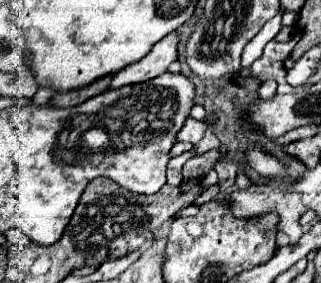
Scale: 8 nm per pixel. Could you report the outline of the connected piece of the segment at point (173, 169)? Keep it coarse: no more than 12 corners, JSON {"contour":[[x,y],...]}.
{"contour":[[191,149],[171,158],[167,165],[167,183],[179,186],[183,164],[195,156]]}

